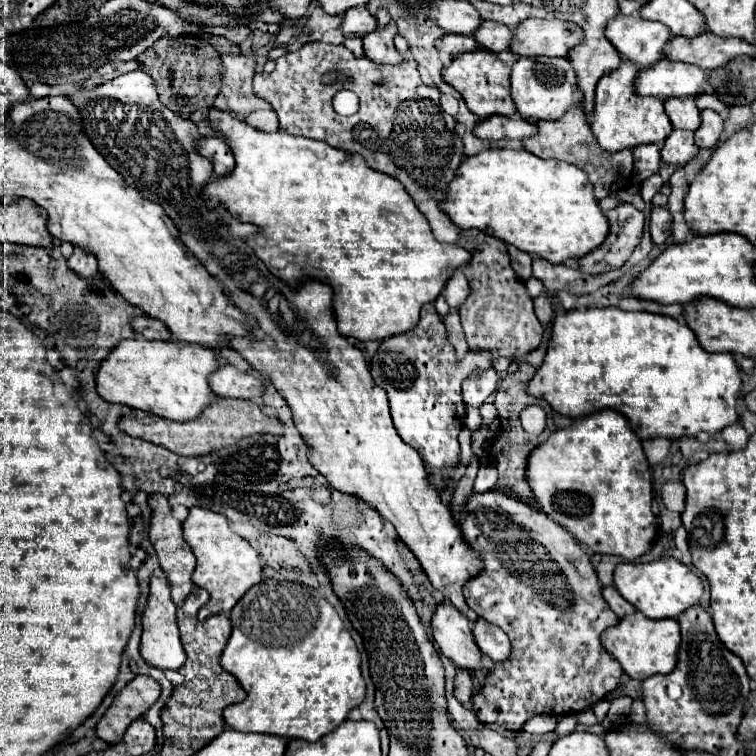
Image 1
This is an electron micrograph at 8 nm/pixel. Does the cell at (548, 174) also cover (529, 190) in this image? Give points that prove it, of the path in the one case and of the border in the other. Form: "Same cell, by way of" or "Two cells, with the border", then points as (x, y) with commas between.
Same cell, by way of (538, 184)

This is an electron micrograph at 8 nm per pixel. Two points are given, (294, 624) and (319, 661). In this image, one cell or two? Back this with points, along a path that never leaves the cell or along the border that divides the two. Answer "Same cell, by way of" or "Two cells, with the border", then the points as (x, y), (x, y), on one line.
Same cell, by way of (301, 663)

